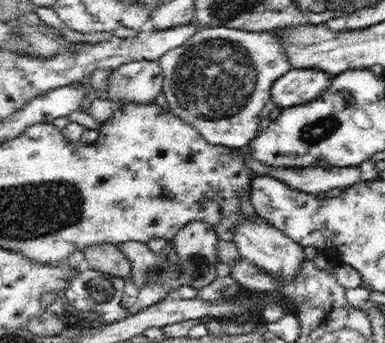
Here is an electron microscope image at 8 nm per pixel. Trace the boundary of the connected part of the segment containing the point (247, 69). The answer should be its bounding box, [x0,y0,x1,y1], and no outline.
[157,27,289,148]

